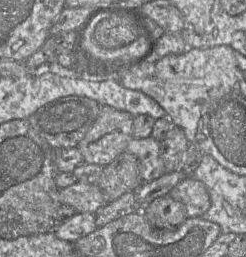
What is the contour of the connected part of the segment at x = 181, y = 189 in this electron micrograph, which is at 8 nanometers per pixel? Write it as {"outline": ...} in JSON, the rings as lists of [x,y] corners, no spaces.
{"outline":[[[190,177],[174,186],[168,195],[185,207],[187,218],[202,217],[211,205],[205,185]]]}

